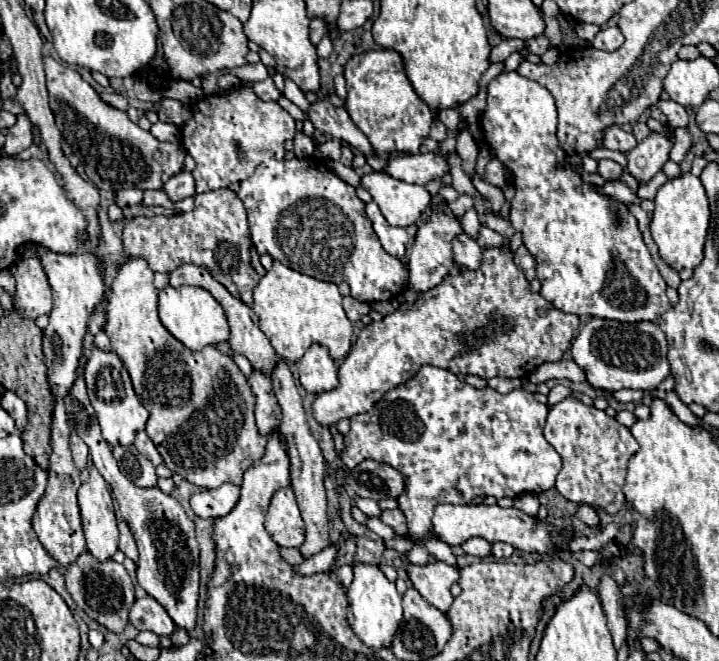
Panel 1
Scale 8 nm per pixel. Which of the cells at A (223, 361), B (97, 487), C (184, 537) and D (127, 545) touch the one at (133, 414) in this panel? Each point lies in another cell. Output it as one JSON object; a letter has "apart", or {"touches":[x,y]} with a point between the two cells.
{"A":{"touches":[132,386]},"B":"apart","C":{"touches":[91,402]},"D":"apart"}

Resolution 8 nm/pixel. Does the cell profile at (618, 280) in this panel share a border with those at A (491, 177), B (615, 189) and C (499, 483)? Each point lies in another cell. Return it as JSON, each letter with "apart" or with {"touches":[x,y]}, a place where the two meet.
{"A":{"touches":[498,160]},"B":{"touches":[611,196]},"C":"apart"}

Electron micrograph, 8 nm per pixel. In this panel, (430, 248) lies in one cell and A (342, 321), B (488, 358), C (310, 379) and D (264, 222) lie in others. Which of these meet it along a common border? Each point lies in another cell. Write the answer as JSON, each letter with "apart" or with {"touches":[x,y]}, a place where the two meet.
{"A":"apart","B":{"touches":[439,282]},"C":"apart","D":{"touches":[407,277]}}

